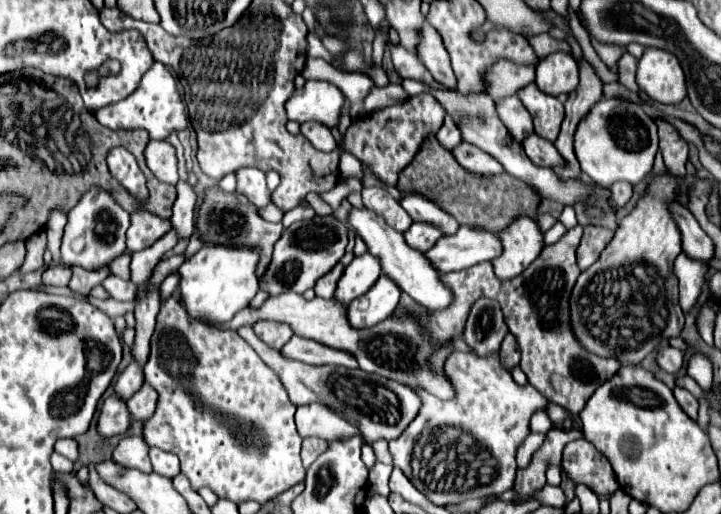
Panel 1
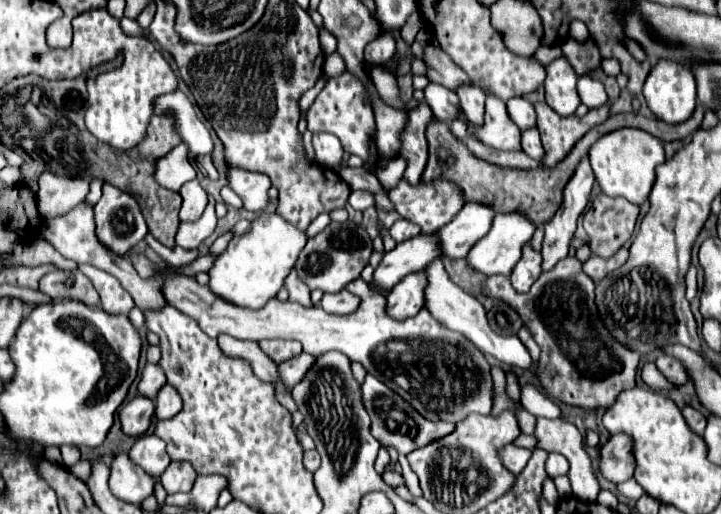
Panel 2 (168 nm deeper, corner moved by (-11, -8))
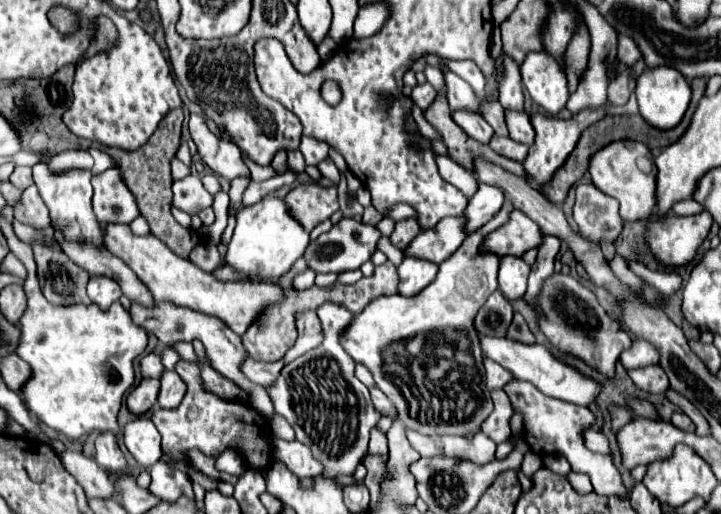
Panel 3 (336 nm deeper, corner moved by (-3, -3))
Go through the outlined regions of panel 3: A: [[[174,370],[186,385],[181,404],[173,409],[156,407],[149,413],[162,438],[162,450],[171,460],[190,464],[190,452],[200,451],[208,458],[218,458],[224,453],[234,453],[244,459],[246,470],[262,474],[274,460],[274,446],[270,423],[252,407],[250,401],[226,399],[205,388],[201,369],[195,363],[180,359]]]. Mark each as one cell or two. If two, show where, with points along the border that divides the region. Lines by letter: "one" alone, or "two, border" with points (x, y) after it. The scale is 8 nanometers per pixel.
A: one

